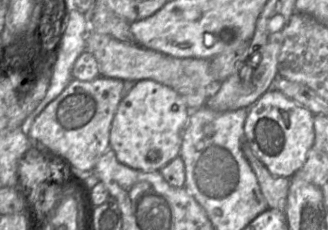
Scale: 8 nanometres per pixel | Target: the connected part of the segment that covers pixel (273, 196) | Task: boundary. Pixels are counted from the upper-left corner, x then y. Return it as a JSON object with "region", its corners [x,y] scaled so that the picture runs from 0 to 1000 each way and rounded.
{"region":[[[753,613],[738,617],[738,657],[784,770],[796,835],[814,874],[820,909],[869,922],[884,778],[826,757],[777,678]]]}

